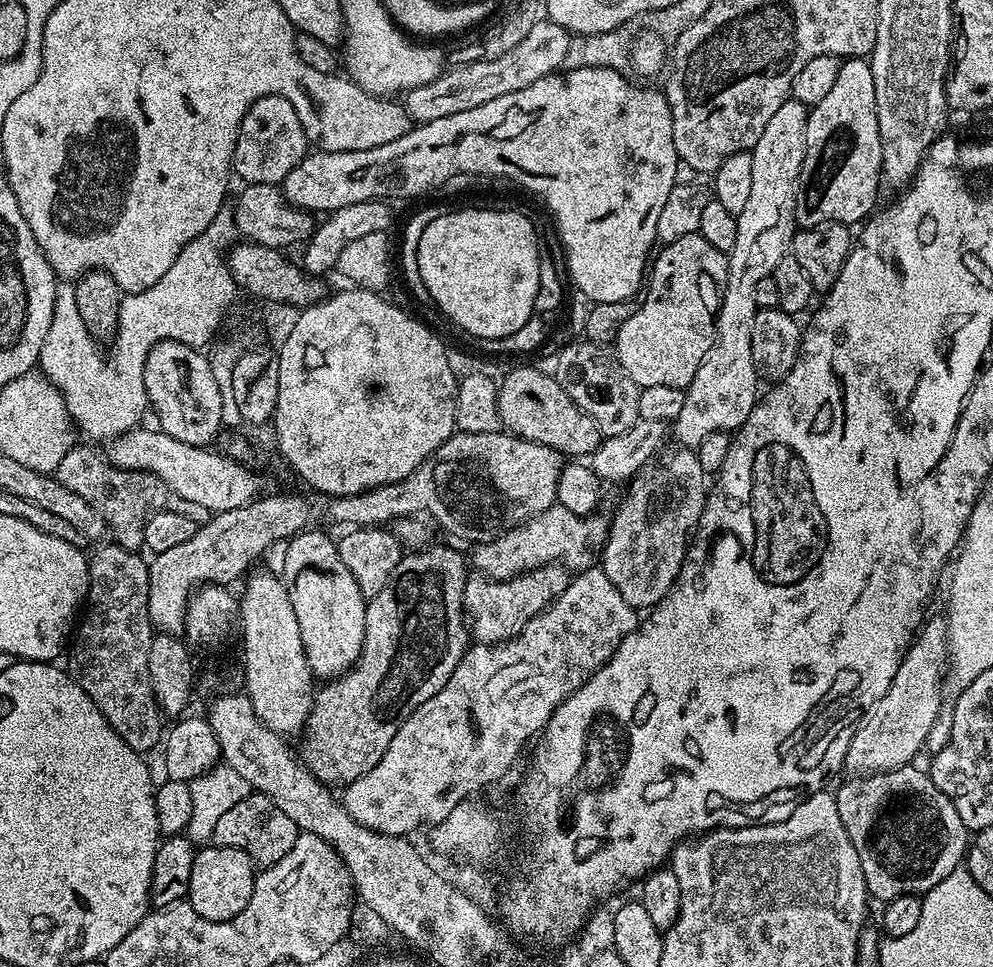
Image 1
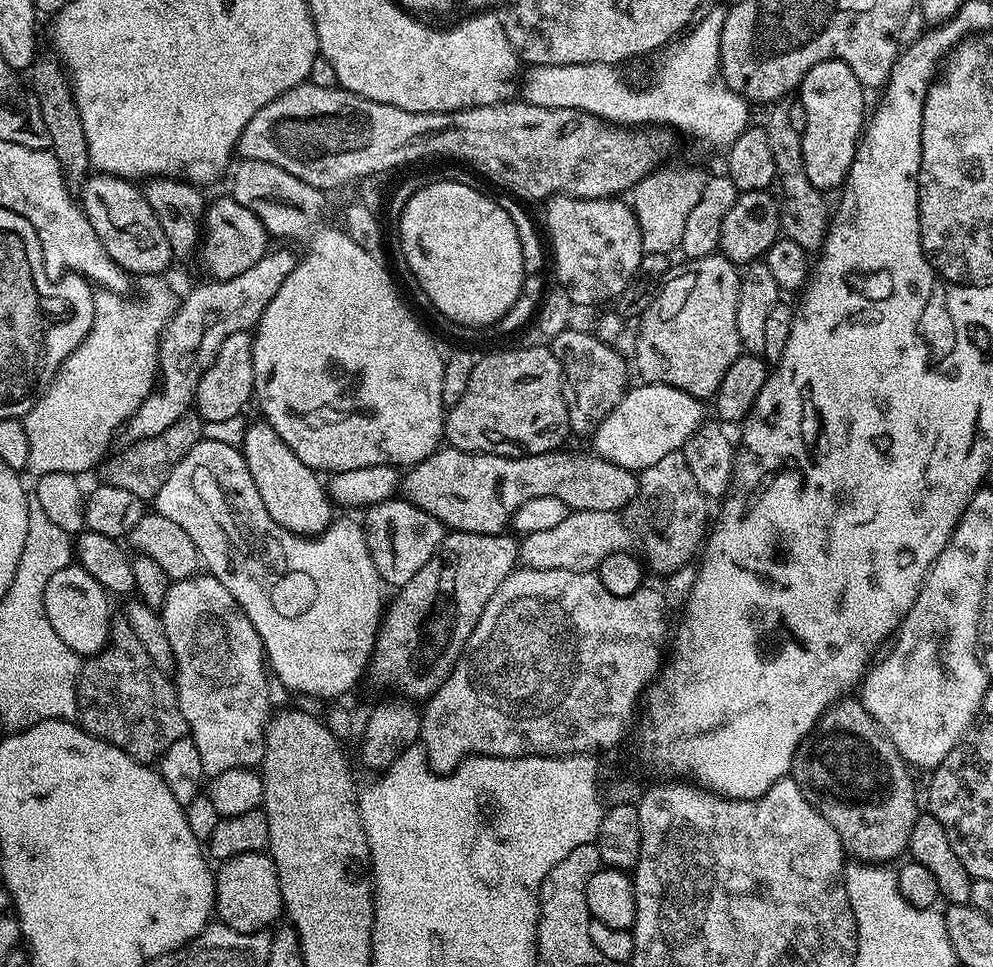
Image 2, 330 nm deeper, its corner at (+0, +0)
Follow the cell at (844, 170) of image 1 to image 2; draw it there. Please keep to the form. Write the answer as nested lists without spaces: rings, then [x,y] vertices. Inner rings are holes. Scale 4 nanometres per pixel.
[[[823,60],[818,62],[806,74],[806,78],[799,86],[798,97],[800,104],[804,107],[804,120],[802,116],[802,162],[806,170],[806,178],[814,182],[814,186],[821,190],[828,188],[839,189],[847,181],[848,171],[854,162],[856,145],[860,143],[860,137],[866,127],[866,112],[864,116],[864,95],[866,89],[858,82],[854,70],[846,66],[841,60]]]

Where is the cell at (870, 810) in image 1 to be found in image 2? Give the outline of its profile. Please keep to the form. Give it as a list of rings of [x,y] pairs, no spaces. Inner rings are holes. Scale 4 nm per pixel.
[[[845,698],[836,701],[832,707],[827,708],[820,715],[820,721],[816,723],[815,728],[810,733],[810,739],[804,739],[798,746],[796,756],[792,759],[790,776],[791,779],[796,781],[796,785],[800,787],[802,794],[806,794],[810,806],[814,806],[814,810],[818,810],[818,814],[822,814],[822,818],[826,818],[826,822],[830,822],[830,826],[834,826],[834,830],[838,830],[838,838],[844,843],[844,851],[849,857],[865,864],[887,865],[889,862],[899,861],[901,859],[899,856],[903,857],[907,853],[910,830],[914,830],[914,822],[922,814],[921,801],[920,804],[916,801],[916,784],[912,781],[912,776],[908,771],[910,771],[909,765],[900,757],[900,752],[889,742],[884,731],[880,729],[876,719],[866,711],[863,703],[856,698]]]

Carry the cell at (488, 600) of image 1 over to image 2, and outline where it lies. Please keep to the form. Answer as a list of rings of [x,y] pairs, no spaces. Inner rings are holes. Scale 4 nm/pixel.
[[[602,510],[569,511],[564,520],[558,522],[558,526],[527,533],[519,541],[518,556],[525,568],[592,572],[599,569],[600,563],[610,554],[628,552],[633,544],[634,537],[627,523],[617,513]]]

